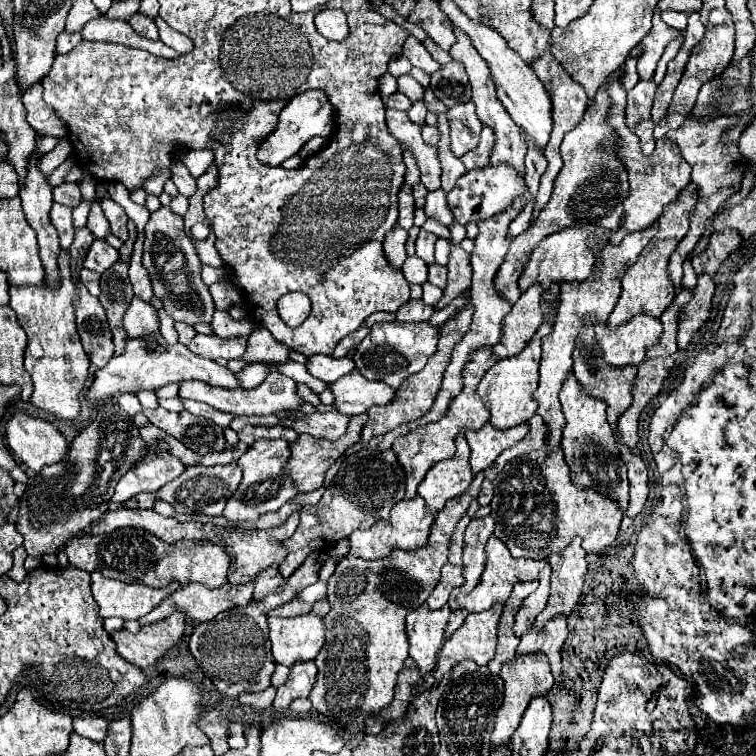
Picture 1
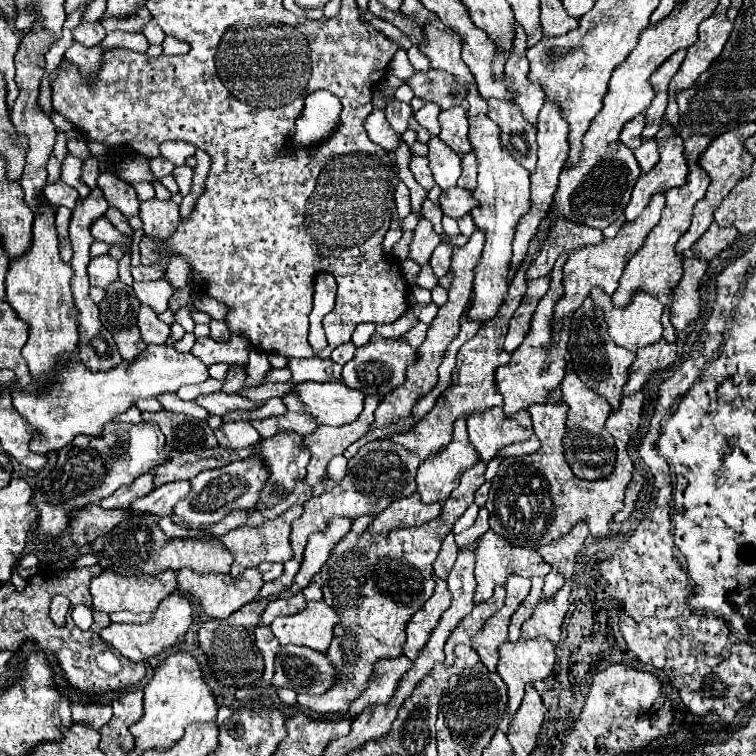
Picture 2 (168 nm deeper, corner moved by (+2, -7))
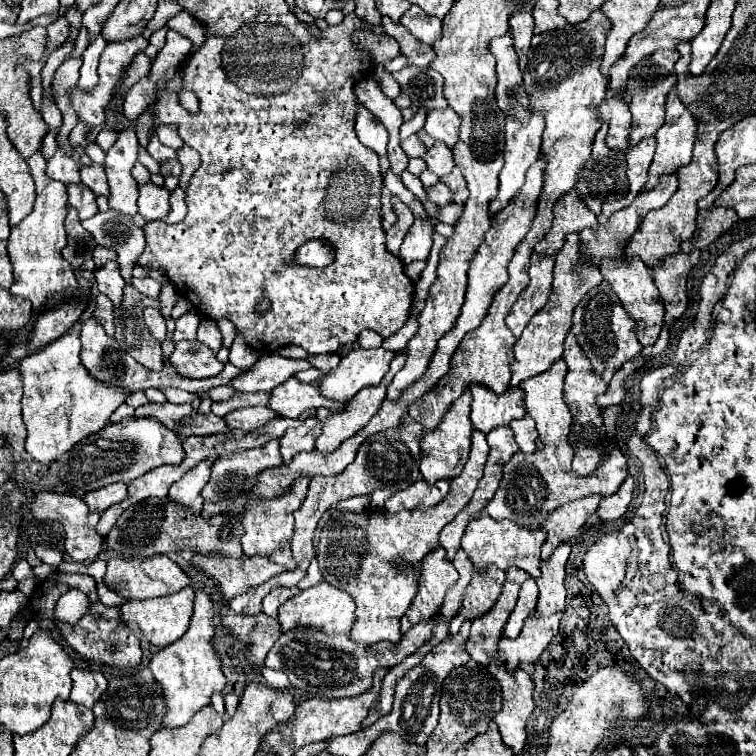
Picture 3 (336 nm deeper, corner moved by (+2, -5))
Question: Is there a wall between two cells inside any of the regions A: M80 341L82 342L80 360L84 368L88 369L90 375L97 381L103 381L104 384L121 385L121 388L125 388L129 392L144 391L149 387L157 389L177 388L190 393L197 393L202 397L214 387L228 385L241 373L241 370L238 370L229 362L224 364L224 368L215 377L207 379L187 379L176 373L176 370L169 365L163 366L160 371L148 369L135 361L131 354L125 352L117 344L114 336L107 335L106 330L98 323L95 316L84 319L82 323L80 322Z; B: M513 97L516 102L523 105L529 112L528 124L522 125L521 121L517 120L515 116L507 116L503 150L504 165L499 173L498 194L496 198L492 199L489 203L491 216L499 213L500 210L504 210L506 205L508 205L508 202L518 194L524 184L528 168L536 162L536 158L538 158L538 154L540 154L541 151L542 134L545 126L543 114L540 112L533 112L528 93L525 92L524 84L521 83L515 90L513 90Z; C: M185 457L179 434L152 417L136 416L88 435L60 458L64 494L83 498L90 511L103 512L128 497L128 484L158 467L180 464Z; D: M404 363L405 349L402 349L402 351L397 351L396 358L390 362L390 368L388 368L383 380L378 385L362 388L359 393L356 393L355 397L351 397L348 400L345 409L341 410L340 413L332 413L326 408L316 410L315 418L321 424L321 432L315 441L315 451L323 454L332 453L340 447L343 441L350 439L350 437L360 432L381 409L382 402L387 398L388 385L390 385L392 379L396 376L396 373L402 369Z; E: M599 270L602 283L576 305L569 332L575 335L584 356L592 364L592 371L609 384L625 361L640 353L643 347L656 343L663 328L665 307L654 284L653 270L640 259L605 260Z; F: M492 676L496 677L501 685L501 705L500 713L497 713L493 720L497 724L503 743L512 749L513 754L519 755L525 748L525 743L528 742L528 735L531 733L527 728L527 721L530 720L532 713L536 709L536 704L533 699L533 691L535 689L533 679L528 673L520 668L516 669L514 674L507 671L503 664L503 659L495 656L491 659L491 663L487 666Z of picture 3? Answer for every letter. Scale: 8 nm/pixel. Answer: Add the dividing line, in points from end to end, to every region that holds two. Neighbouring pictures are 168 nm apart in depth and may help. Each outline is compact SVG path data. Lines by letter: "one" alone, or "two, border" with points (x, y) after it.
A: one
B: one
C: two, border (127, 484), (124, 481), (106, 484), (86, 492), (83, 497)
D: one
E: two, border (602, 280), (608, 284), (623, 309), (636, 324), (634, 333), (642, 347)
F: one

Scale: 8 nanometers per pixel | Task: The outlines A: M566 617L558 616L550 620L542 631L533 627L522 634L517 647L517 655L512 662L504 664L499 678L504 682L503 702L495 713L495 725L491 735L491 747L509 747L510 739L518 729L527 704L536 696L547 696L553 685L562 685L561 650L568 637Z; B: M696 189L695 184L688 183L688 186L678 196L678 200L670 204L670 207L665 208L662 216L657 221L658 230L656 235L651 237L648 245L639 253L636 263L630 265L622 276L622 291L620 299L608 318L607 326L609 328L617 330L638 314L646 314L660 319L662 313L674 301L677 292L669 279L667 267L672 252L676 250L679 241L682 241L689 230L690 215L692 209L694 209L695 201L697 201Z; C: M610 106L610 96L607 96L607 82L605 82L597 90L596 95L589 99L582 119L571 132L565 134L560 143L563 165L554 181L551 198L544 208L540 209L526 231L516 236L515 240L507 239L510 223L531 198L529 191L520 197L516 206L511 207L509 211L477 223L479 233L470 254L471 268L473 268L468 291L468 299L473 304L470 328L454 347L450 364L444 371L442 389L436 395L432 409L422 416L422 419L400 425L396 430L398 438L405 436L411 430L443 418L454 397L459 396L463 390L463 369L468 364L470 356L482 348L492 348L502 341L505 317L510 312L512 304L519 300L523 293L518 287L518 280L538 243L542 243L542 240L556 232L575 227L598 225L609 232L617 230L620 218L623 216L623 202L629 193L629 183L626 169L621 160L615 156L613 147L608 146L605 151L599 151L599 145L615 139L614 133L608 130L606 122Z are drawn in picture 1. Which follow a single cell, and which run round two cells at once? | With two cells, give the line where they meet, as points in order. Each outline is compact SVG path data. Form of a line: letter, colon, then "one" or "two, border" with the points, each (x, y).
A: two, border (517, 655), (529, 653), (542, 654), (546, 659), (555, 684)
B: one
C: two, border (509, 241), (507, 251), (495, 271), (492, 281), (494, 289), (511, 304)

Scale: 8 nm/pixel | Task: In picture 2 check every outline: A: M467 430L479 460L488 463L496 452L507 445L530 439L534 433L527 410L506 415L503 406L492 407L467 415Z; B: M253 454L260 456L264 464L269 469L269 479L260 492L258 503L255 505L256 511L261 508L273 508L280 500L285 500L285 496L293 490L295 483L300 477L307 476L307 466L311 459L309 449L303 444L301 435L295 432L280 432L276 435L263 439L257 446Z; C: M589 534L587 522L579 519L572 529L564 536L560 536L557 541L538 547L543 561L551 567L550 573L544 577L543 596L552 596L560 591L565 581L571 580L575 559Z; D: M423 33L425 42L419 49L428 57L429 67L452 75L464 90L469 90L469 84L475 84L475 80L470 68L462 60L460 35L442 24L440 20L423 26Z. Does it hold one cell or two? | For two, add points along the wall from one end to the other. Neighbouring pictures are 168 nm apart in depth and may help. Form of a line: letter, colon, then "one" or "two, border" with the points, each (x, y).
A: one
B: one
C: one
D: one

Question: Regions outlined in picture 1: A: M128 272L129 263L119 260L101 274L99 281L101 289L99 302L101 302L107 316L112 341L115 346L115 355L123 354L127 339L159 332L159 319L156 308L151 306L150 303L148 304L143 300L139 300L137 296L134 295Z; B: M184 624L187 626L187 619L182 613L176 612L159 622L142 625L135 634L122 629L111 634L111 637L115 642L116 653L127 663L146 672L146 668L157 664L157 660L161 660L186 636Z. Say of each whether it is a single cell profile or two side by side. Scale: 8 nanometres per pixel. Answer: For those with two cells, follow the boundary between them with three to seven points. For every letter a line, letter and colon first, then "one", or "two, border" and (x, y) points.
A: two, border (134, 295), (126, 305), (121, 320), (121, 326), (128, 338)
B: one

